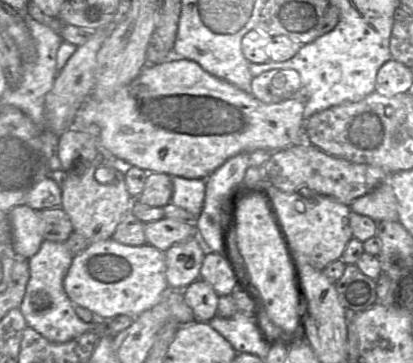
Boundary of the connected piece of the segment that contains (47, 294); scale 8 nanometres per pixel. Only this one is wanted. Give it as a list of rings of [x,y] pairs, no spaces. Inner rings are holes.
[[[44,240],[39,251],[28,259],[30,277],[20,305],[27,326],[35,329],[53,343],[65,343],[87,331],[109,332],[107,321],[95,317],[92,322],[82,321],[75,313],[75,305],[65,292],[63,281],[71,266],[73,256],[65,243]]]

